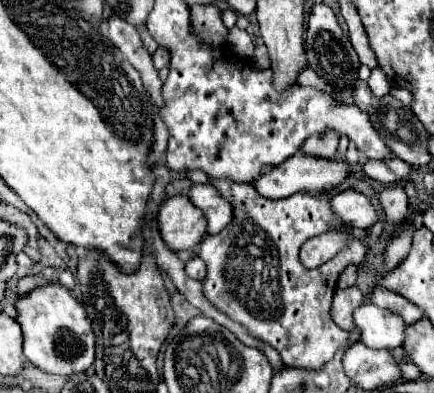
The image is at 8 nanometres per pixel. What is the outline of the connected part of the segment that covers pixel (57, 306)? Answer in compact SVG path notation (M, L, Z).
M48 282L30 290L24 296L16 296L18 324L24 334L24 356L44 372L58 376L72 376L86 372L94 362L94 334L84 306L62 284Z

